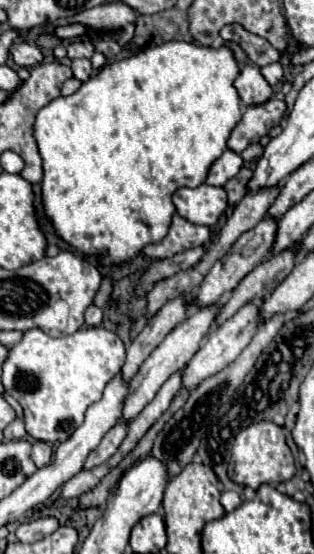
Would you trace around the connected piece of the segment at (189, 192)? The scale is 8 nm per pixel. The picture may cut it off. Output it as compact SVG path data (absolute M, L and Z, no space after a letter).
M200 185L200 187L180 187L174 195L172 201L176 205L176 213L196 225L216 225L220 215L226 211L226 191L222 187L210 187L210 185Z

